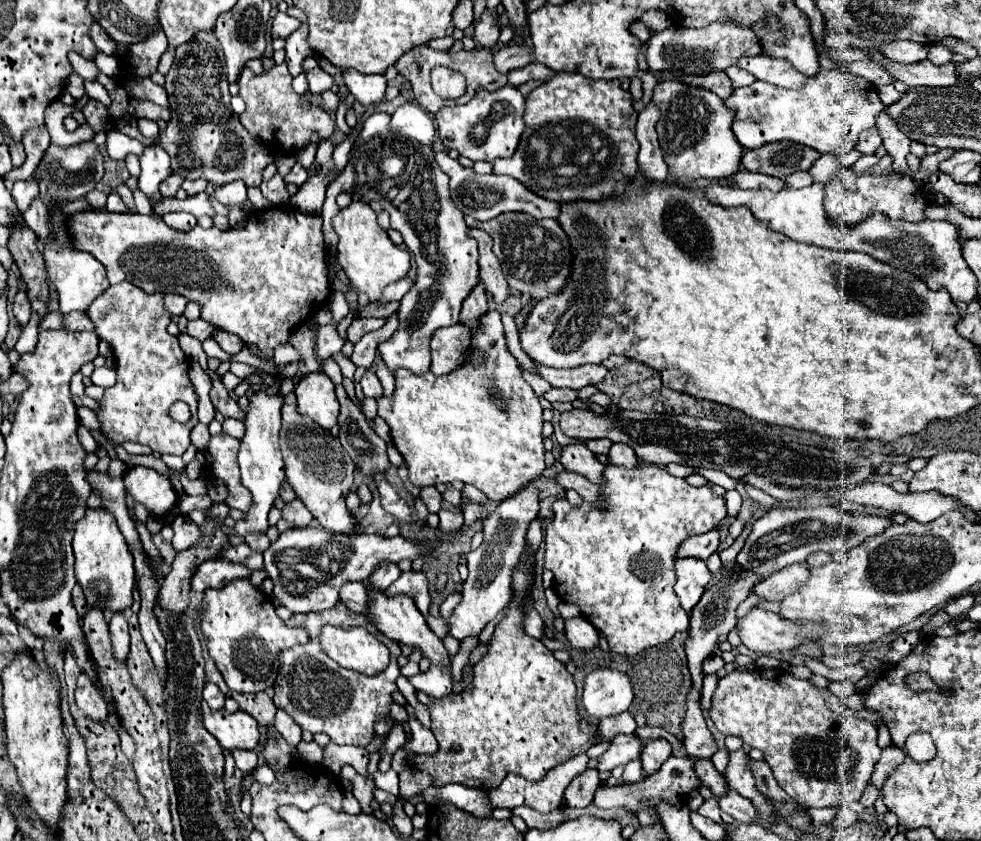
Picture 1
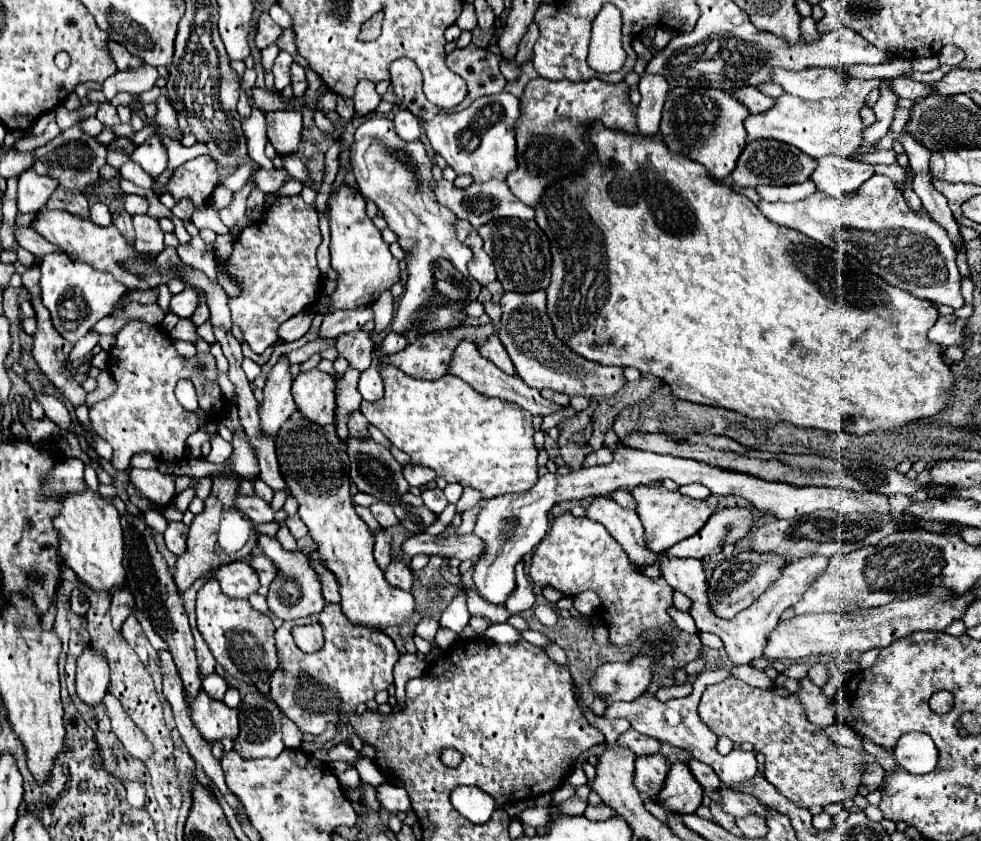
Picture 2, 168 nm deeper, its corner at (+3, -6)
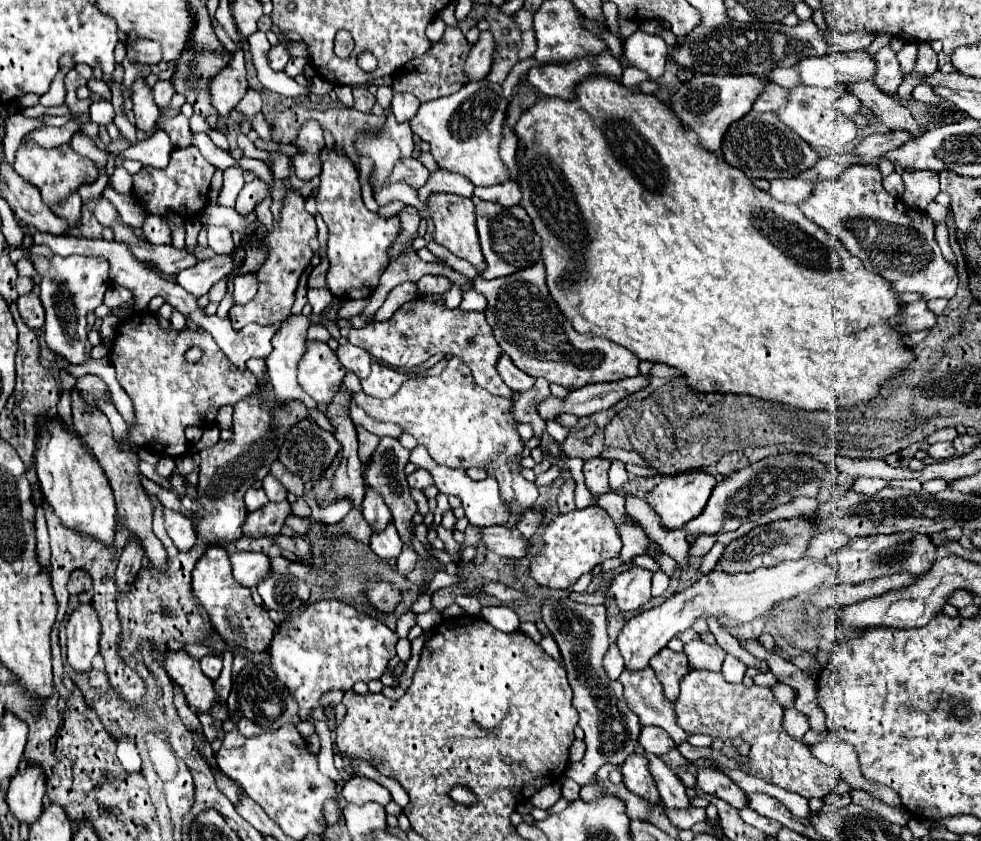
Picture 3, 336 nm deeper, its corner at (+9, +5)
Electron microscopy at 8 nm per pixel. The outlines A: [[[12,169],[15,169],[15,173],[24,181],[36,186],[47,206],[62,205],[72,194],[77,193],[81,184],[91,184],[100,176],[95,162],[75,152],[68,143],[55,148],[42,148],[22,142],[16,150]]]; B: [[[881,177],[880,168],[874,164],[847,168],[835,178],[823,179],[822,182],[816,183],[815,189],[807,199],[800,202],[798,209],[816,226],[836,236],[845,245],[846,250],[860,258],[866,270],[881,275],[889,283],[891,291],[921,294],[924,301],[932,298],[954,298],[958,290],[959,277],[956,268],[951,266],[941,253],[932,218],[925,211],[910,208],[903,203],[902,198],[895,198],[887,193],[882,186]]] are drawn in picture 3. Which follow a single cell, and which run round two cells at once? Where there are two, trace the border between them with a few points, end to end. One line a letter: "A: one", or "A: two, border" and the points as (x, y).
A: one
B: one

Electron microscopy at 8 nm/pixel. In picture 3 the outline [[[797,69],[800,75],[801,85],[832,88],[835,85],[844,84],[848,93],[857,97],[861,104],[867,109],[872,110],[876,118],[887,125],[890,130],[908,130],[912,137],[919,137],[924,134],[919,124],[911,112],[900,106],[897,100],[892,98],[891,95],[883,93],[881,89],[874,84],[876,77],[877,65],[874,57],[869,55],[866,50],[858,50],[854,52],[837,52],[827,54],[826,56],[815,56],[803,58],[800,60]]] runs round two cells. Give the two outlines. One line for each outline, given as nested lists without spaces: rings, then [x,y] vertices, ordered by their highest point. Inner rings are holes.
[[[858,50],[803,58],[797,69],[801,85],[832,88],[850,82],[874,81],[877,65],[869,52]]]
[[[874,81],[846,83],[846,89],[848,93],[857,97],[863,106],[872,110],[876,118],[890,130],[905,129],[912,134],[912,137],[924,134],[920,128],[921,124],[911,116],[911,112],[904,106],[900,106],[891,95],[883,93]]]

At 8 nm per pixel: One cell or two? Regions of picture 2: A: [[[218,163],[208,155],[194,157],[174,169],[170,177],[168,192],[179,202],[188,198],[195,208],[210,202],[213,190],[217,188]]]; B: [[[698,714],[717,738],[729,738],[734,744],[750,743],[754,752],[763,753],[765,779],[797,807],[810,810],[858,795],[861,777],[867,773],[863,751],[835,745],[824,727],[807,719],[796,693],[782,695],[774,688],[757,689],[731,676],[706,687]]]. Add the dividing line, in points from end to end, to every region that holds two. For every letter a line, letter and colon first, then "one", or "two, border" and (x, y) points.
A: one
B: one

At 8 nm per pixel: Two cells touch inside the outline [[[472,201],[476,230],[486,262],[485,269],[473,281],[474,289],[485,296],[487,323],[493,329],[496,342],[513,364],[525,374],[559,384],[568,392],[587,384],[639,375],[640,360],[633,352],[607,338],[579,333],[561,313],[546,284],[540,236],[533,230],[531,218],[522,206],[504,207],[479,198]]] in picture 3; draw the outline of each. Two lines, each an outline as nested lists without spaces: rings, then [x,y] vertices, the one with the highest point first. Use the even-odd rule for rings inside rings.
[[[479,198],[472,199],[476,213],[476,230],[486,262],[480,278],[494,280],[535,265],[541,259],[540,236],[533,230],[531,218],[520,205],[504,207]]]
[[[542,259],[506,277],[484,280],[478,276],[473,285],[475,291],[486,298],[486,320],[496,342],[525,374],[559,384],[568,392],[587,384],[613,382],[640,374],[637,368],[640,360],[633,352],[607,338],[575,330],[549,293]]]

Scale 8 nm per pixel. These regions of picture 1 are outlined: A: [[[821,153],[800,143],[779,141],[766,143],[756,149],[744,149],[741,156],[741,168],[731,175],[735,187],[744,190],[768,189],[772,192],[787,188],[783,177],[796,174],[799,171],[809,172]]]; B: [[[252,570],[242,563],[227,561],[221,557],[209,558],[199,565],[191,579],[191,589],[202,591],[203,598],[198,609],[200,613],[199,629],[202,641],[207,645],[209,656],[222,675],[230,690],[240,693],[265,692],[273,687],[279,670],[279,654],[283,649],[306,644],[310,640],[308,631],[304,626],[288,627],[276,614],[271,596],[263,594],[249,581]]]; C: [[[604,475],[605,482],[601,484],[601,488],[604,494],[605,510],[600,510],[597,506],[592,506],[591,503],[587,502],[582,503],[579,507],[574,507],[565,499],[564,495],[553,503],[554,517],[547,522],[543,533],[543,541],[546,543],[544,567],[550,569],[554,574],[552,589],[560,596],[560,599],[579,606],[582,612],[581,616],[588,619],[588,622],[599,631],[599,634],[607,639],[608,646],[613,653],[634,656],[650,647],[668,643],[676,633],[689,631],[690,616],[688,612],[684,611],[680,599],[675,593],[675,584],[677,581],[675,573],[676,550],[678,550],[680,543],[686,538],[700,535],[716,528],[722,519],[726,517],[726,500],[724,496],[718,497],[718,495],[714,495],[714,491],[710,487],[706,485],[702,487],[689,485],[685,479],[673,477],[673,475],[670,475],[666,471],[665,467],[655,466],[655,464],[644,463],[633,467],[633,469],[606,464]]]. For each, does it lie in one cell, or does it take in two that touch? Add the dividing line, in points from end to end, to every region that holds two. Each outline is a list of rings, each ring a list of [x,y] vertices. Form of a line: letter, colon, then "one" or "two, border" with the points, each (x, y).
A: two, border (741, 168), (762, 173), (782, 178)
B: two, border (248, 580), (234, 579), (221, 588), (208, 587), (202, 591)
C: one

